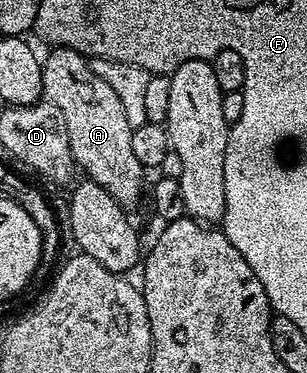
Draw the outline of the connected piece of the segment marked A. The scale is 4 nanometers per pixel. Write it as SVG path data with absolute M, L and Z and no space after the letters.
M53 47L52 52L42 60L42 86L44 87L43 99L47 103L58 106L62 110L62 118L66 118L66 130L70 134L70 150L75 167L84 171L83 175L92 180L110 198L114 198L126 210L132 210L132 207L140 200L140 195L145 195L146 184L144 188L144 176L146 170L138 162L138 157L134 154L134 145L131 144L132 127L130 122L126 122L126 110L122 107L122 101L118 94L114 94L113 88L98 74L94 74L89 57L83 56L78 50L69 48Z

